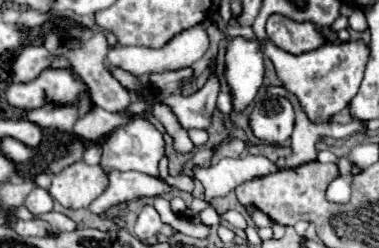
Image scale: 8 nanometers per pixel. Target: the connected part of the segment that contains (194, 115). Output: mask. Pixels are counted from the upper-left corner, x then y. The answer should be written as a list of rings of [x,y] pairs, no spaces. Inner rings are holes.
[[[210,75],[208,83],[196,93],[196,95],[182,96],[181,94],[164,95],[160,97],[160,103],[170,107],[176,115],[182,129],[208,129],[210,117],[216,109],[216,95],[218,95],[220,83],[216,75]]]

